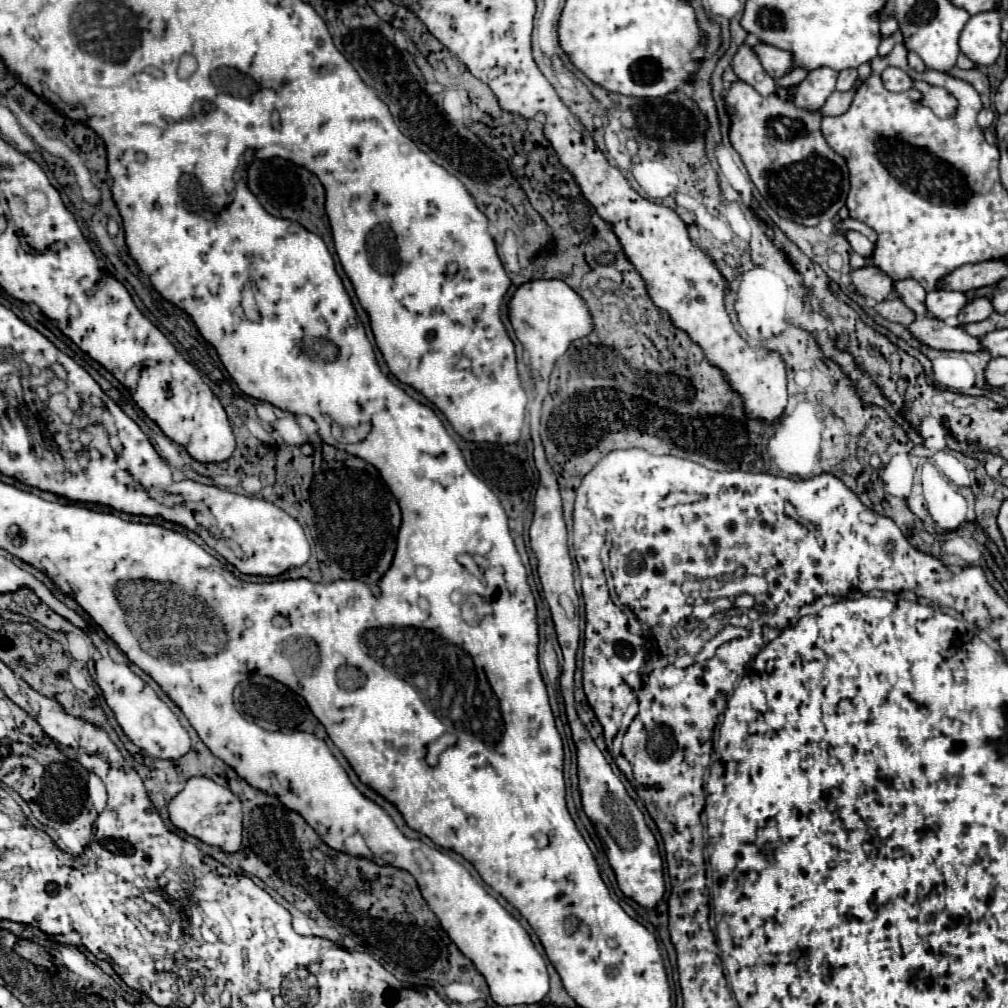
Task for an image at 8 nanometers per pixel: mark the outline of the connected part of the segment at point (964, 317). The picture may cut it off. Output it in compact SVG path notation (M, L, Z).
M974 299L972 303L968 303L968 305L960 311L958 321L960 321L960 325L984 321L992 311L994 311L994 307L992 307L990 299Z

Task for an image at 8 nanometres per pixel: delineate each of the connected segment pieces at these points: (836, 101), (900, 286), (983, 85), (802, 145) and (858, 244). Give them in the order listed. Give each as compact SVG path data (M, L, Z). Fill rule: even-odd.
M852 87L852 89L846 91L846 93L834 91L834 93L826 99L826 103L824 103L824 107L822 107L820 111L822 111L824 115L842 115L842 113L846 113L848 107L850 107L850 103L852 103L852 99L854 99L854 91L856 91L856 87Z
M912 279L896 281L894 291L900 295L900 299L904 301L904 305L908 309L912 309L916 315L926 315L926 311L924 311L924 295L926 295L926 291L920 287L920 283L916 283Z
M952 67L950 71L952 77L960 77L962 81L970 83L982 97L982 105L988 109L990 107L990 85L988 85L988 77L978 71L978 69L970 69L970 71L964 71L964 69L958 69L958 67Z
M734 81L724 95L724 105L730 117L730 143L738 151L742 163L746 165L752 183L760 191L762 199L784 219L790 219L798 225L820 225L822 221L834 219L836 213L844 207L848 195L848 167L844 157L840 157L832 147L828 147L822 131L820 111L810 113L794 103L776 99L776 95L762 97L744 81Z
M846 231L846 239L848 239L852 251L860 253L862 257L870 257L870 255L872 255L874 245L872 245L864 235L860 235L860 233L856 233L856 231Z

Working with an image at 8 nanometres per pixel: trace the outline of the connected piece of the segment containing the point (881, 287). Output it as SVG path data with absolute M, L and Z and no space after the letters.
M866 265L862 269L852 271L850 283L854 285L856 293L864 297L872 297L876 301L884 301L892 293L892 279L874 265Z

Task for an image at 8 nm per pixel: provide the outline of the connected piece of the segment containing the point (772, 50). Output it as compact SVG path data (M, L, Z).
M756 43L752 47L764 67L764 71L770 75L770 77L784 77L790 67L792 67L792 57L788 51L782 51L782 49L776 49L776 47L768 47L764 43Z

